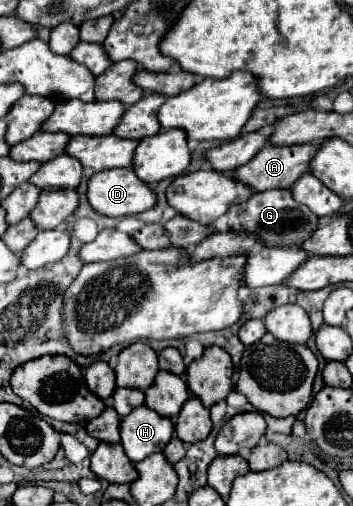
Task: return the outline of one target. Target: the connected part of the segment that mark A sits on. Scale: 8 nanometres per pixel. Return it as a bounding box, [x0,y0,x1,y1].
[232,143,316,193]

